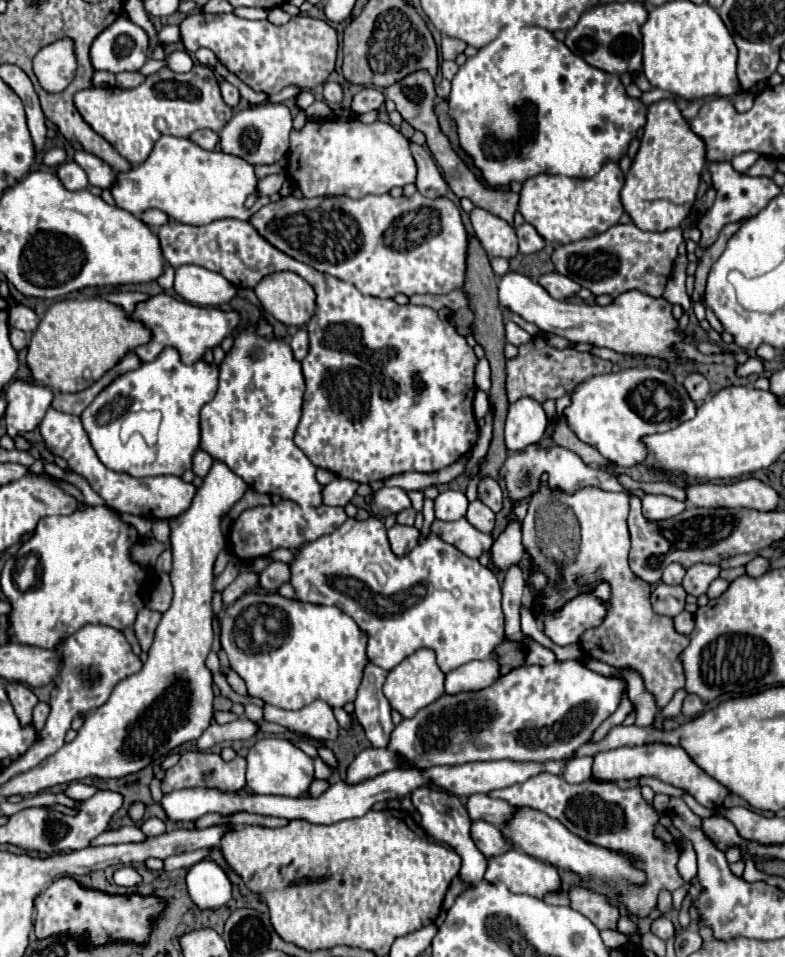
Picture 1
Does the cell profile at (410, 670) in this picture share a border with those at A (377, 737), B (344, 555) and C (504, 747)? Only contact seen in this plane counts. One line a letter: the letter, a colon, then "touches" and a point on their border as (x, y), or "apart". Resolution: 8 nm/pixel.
A: touches (383, 692)
B: touches (418, 650)
C: touches (423, 707)

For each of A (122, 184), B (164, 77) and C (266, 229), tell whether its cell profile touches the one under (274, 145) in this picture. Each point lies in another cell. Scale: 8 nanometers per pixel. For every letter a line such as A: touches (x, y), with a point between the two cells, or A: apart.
A: touches (237, 156)
B: touches (225, 123)
C: apart

